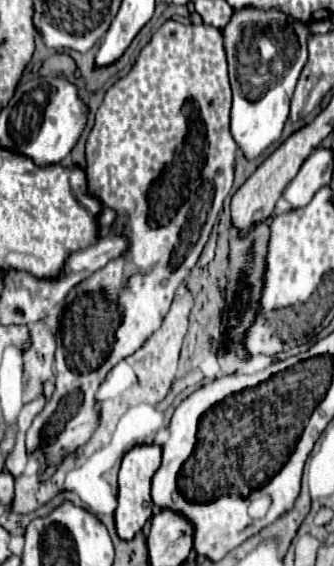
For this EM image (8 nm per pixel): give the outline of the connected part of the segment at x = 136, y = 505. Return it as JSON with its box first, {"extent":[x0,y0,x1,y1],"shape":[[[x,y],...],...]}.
{"extent":[114,445,160,539],"shape":[[[136,445],[132,447],[124,459],[118,473],[118,507],[114,511],[116,531],[122,539],[132,539],[138,531],[142,531],[146,519],[152,515],[152,499],[150,499],[150,483],[152,475],[160,467],[160,447],[152,445]]]}

